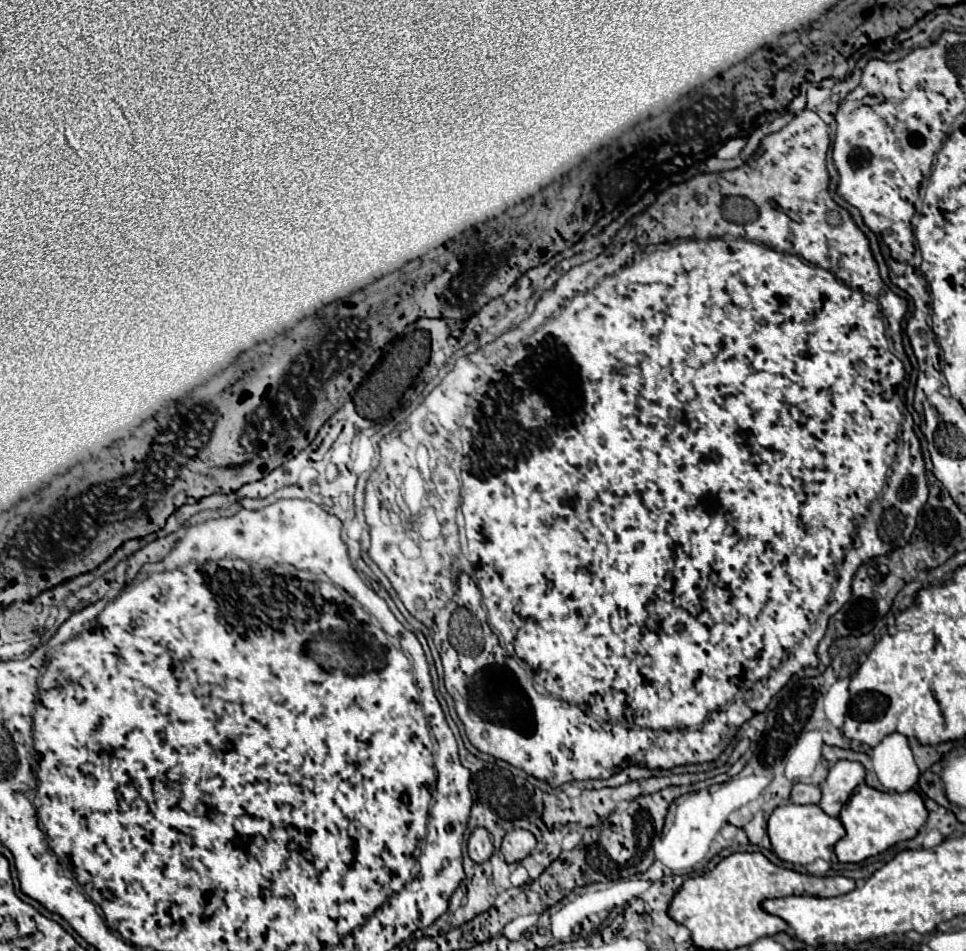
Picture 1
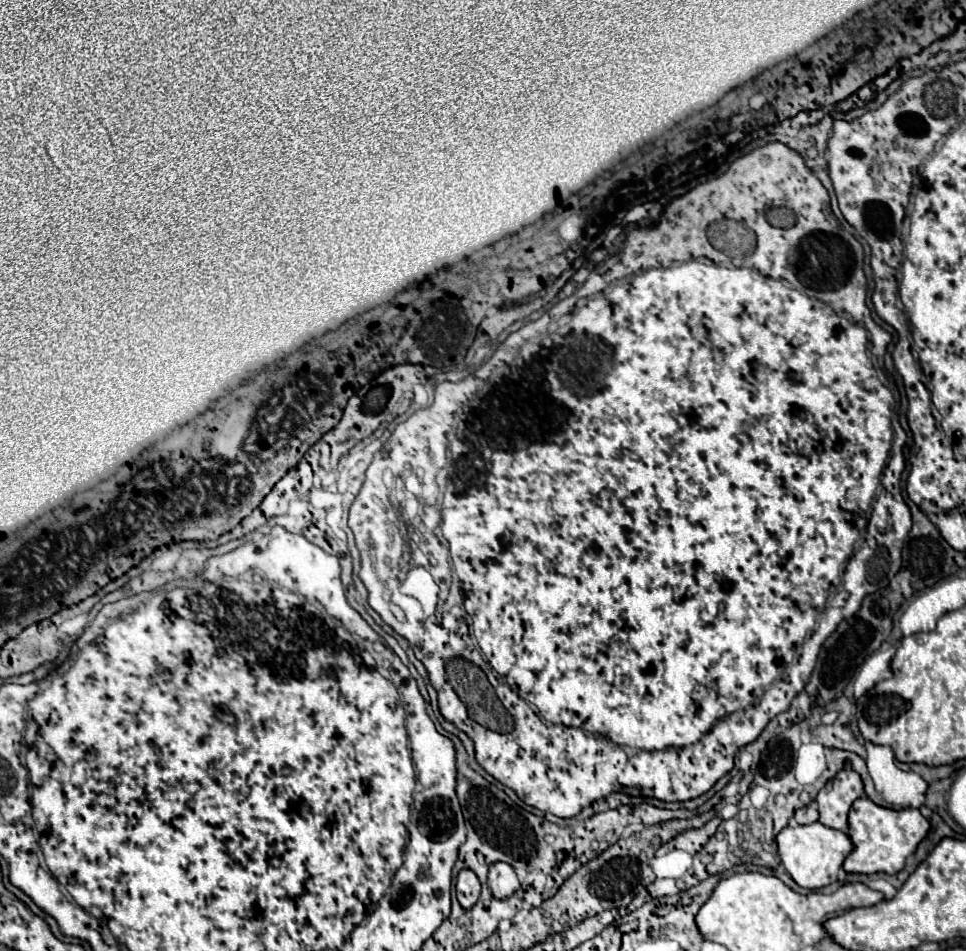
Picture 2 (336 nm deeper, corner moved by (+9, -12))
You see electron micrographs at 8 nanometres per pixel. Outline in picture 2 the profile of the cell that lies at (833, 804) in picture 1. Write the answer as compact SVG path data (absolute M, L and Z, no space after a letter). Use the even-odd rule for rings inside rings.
M853 769L839 771L817 795L819 821L831 829L847 833L847 815L855 799L863 797L863 781Z

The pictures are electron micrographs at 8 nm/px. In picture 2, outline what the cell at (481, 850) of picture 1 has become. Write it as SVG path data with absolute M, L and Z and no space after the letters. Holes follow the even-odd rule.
M463 869L459 875L457 875L457 899L461 903L461 907L467 911L471 909L477 899L479 899L479 891L481 891L481 883L477 879L477 875L471 871L471 869Z

